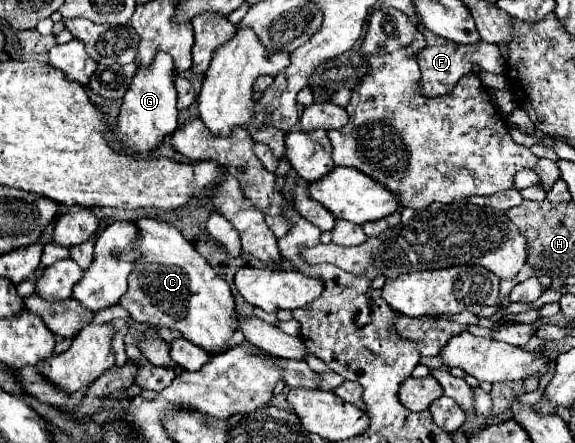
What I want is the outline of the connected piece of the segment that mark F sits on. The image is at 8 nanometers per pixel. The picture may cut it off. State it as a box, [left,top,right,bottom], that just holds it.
[416,23,506,97]

